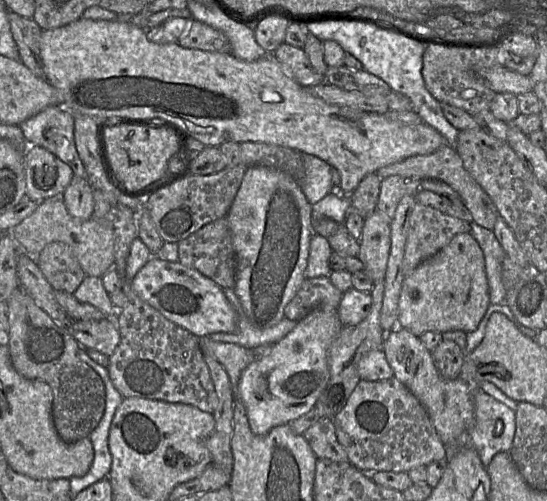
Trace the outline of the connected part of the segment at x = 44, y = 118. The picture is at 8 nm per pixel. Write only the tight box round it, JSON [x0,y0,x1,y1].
[19,106,87,179]

